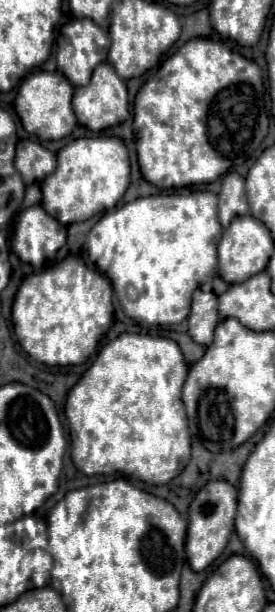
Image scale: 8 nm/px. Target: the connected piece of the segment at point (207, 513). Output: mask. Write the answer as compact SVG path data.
M224 479L206 483L188 507L188 535L186 535L186 557L194 571L204 571L226 547L228 537L234 529L236 515L236 487Z

